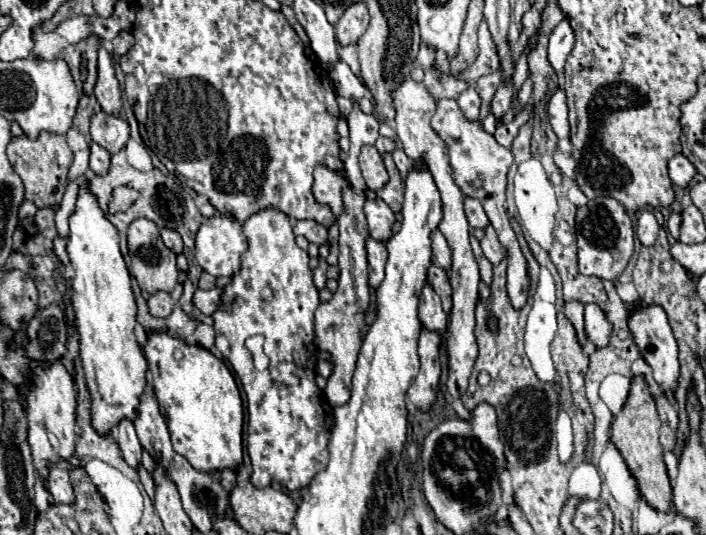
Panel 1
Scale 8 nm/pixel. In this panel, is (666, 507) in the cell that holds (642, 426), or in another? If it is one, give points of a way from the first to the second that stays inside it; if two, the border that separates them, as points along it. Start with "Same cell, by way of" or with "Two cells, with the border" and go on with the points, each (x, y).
Same cell, by way of (646, 467)

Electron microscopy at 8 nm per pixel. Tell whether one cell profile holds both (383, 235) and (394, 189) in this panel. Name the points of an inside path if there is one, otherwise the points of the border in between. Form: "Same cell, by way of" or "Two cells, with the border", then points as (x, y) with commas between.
Two cells, with the border (374, 196), (381, 197), (392, 208), (392, 211), (394, 211), (395, 214)

